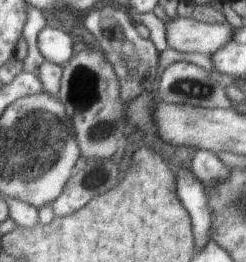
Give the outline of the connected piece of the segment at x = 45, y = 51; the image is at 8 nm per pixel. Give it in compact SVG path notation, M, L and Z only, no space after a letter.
M46 26L37 37L40 53L46 61L58 64L72 58L72 48L76 38L71 38L68 32L57 27Z

